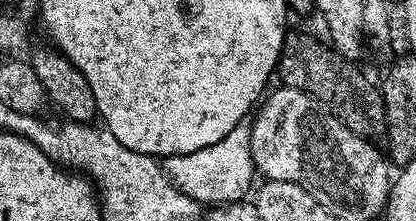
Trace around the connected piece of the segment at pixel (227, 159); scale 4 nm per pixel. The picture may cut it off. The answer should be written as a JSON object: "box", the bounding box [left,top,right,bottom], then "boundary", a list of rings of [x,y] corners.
{"box":[164,124,256,204],"boundary":[[[243,124],[232,128],[232,132],[224,136],[224,140],[216,140],[216,144],[208,148],[200,148],[191,154],[173,154],[171,158],[165,159],[164,165],[166,174],[175,188],[200,204],[229,204],[243,201],[247,197],[250,185],[251,190],[255,185],[254,178],[256,179],[250,151],[249,125]]]}

